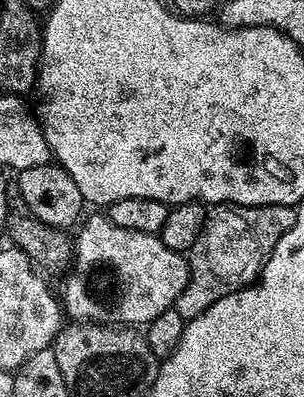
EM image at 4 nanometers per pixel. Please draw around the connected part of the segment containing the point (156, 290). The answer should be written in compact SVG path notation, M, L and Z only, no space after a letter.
M94 212L81 223L76 234L73 265L65 275L66 283L60 291L60 302L71 319L82 324L129 324L134 328L145 328L174 302L188 284L190 264L185 253L168 248L157 233L120 228L102 212Z

